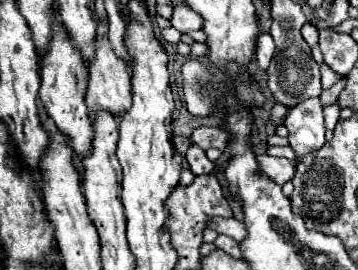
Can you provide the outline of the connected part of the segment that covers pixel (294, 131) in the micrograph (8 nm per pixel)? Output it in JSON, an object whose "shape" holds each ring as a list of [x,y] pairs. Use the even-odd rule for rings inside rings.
{"shape":[[[319,96],[291,108],[285,126],[289,130],[289,144],[297,152],[297,158],[319,150],[325,144],[323,104]]]}

